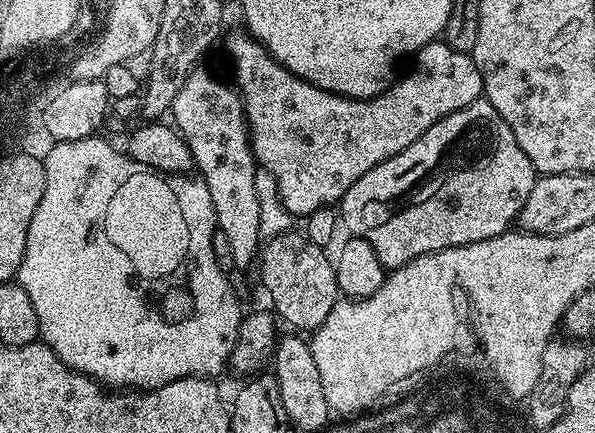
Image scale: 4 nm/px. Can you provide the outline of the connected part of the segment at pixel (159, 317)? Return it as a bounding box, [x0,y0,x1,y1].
[17,138,241,391]

